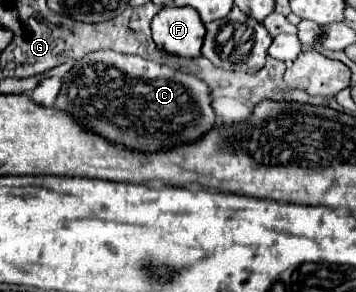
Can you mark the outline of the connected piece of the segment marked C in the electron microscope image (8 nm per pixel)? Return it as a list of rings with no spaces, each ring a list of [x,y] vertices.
[[[94,51],[76,61],[74,67],[62,77],[62,89],[56,95],[54,107],[70,113],[86,131],[104,137],[112,145],[142,153],[158,153],[194,143],[212,131],[218,119],[210,103],[210,87],[202,79],[174,71],[160,63],[152,63],[138,55],[120,55],[116,51]]]

